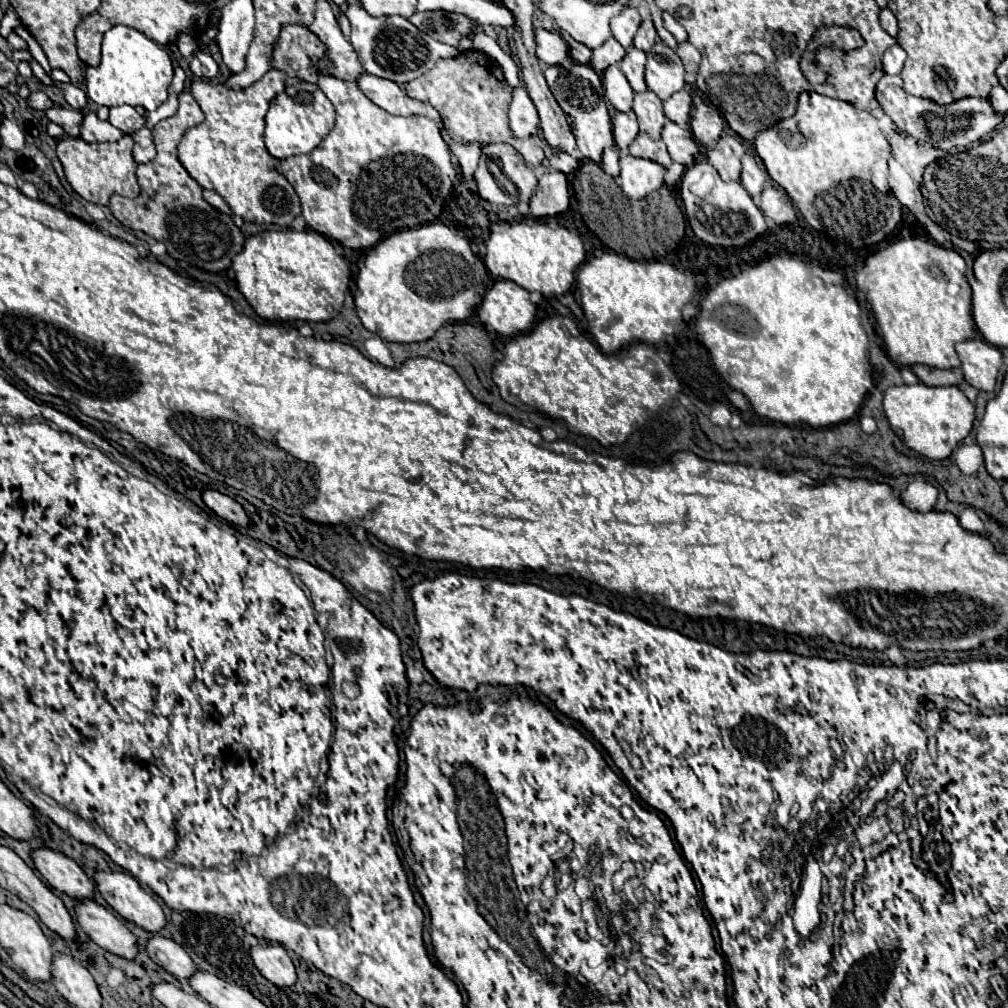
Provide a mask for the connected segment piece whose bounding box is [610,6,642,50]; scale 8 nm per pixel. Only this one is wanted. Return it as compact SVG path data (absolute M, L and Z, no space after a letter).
M626 6L618 16L614 16L614 18L610 20L614 38L616 38L626 50L632 48L632 38L634 38L634 34L636 34L640 22L642 22L642 20L640 20L638 10L636 10L636 8L630 8L630 6Z

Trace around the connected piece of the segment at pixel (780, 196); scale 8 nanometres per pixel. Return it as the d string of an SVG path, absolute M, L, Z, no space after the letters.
M766 184L760 196L760 210L764 216L772 218L776 224L796 222L796 210L790 196L776 184Z

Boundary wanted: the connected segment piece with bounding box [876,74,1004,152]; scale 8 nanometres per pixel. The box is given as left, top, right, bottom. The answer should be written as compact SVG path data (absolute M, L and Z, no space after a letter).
M884 74L880 78L876 86L876 100L880 102L882 110L892 118L892 122L902 134L912 136L926 146L932 144L942 152L950 152L950 148L966 148L968 144L990 134L1004 120L1004 114L998 114L992 108L990 98L962 98L942 106L942 104L936 104L934 100L908 94L902 88L902 78L890 76L890 74Z

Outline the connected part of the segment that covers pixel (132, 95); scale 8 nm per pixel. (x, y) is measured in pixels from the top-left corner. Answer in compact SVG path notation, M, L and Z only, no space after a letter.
M114 26L104 34L100 66L86 70L86 96L98 106L112 108L130 104L142 106L144 110L156 110L168 100L172 78L174 70L170 56L160 44L130 26Z

